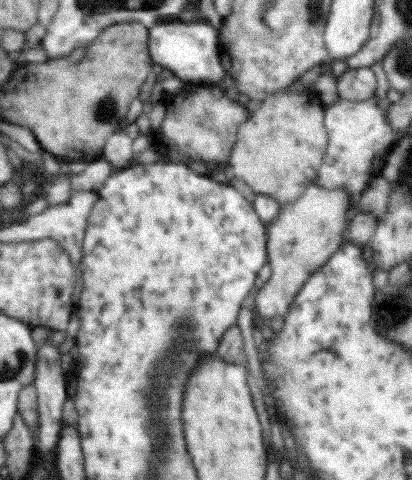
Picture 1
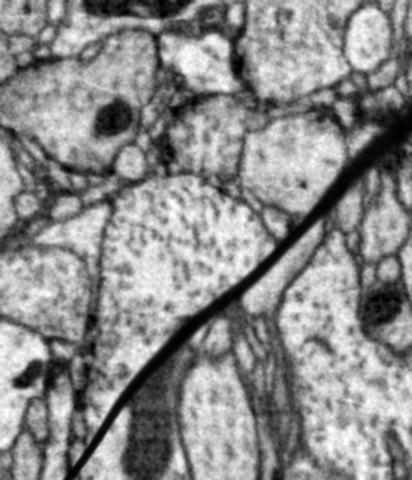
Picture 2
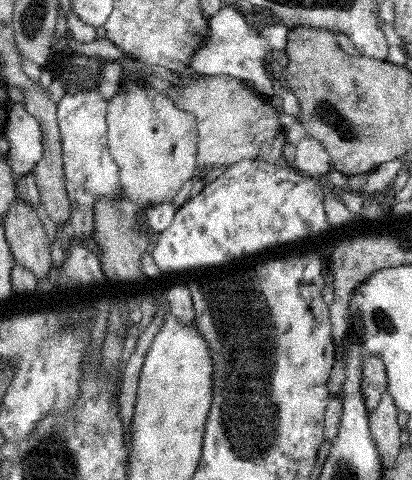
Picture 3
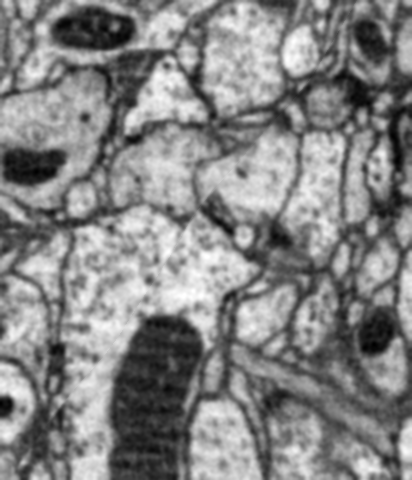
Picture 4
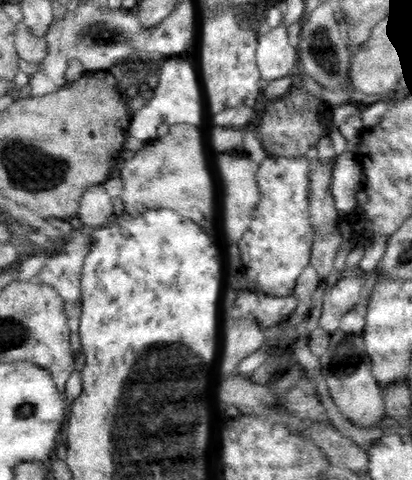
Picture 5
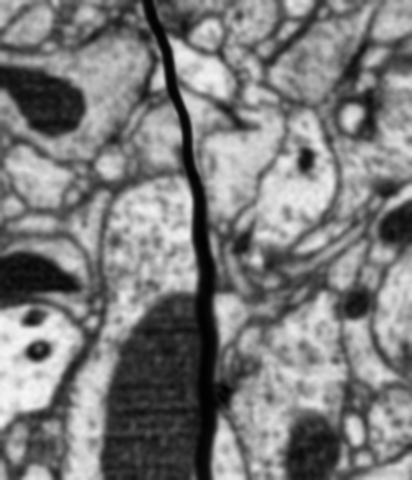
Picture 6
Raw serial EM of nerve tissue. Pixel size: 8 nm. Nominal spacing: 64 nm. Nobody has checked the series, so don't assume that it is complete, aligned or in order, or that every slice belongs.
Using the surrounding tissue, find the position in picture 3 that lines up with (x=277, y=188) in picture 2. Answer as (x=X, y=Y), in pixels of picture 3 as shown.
(x=160, y=175)

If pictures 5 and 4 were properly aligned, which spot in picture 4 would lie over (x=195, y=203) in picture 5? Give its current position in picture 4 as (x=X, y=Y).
(x=176, y=201)

